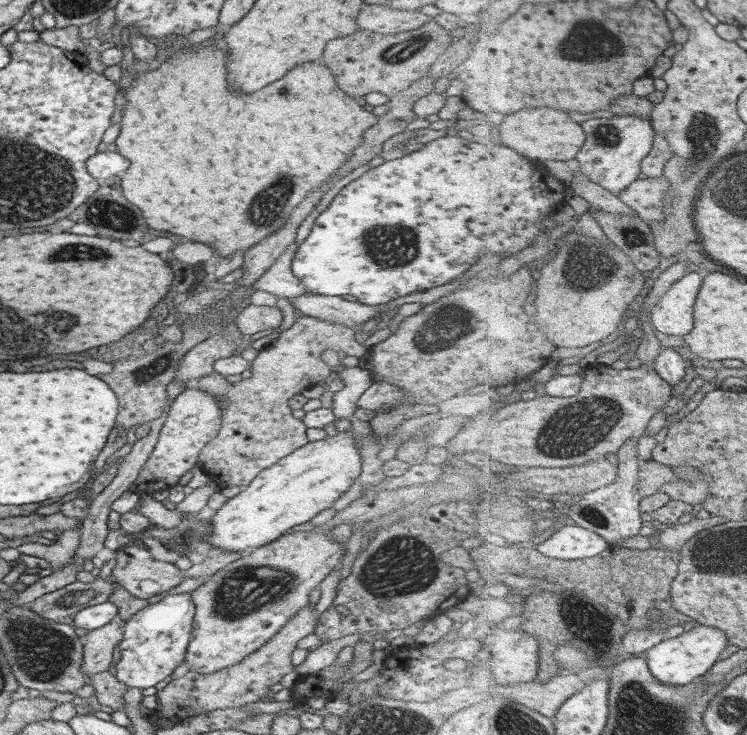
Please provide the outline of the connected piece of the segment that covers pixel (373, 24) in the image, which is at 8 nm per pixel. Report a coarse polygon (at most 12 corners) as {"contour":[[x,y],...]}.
{"contour":[[365,6],[355,23],[361,31],[395,35],[423,26],[421,12]]}

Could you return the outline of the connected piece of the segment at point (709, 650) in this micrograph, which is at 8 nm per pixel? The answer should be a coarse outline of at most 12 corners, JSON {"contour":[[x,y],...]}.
{"contour":[[695,624],[646,651],[655,678],[685,686],[709,673],[730,643]]}

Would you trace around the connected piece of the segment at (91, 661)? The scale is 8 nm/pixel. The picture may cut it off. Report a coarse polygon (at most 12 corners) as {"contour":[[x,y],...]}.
{"contour":[[114,622],[89,630],[82,644],[84,676],[110,669],[123,633]]}

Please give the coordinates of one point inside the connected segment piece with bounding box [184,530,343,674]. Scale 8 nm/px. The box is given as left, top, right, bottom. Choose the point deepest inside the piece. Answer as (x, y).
(236, 609)

